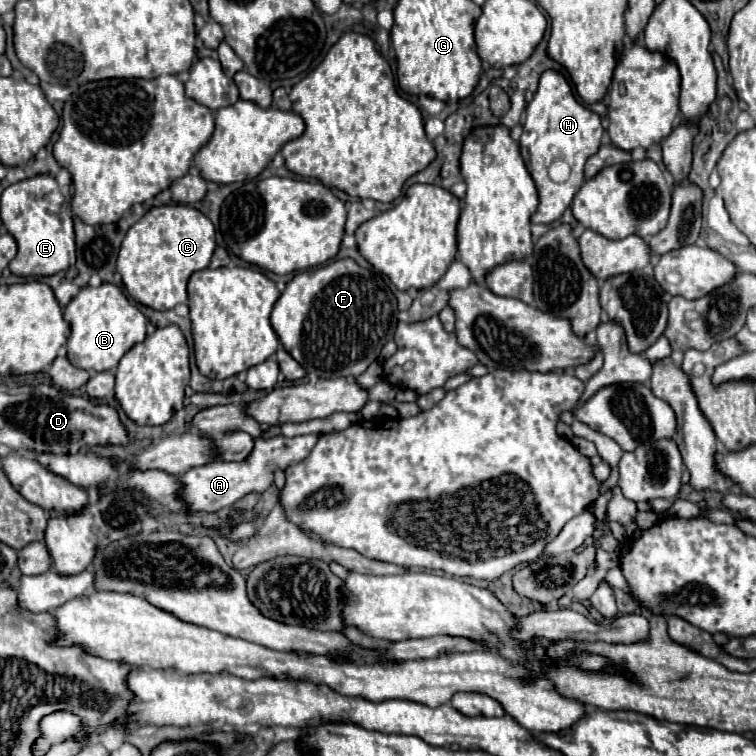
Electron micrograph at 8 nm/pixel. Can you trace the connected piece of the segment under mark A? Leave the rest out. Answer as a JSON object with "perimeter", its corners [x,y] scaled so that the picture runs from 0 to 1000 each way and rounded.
{"perimeter":[[[365,575],[357,581],[336,578],[336,594],[323,610],[317,610],[317,612],[288,610],[283,615],[267,615],[267,620],[251,620],[251,626],[238,628],[241,660],[249,665],[249,671],[254,676],[302,673],[323,655],[349,652],[362,639],[362,626],[368,620],[378,623],[384,615],[402,610],[410,602],[418,583],[421,583],[421,575],[397,575],[397,578],[386,578],[386,581],[381,581],[376,575]]]}

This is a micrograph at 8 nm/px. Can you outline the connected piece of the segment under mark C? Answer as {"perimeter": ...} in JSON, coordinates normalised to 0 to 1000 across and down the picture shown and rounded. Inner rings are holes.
{"perimeter":[[[212,271],[201,274],[169,303],[156,335],[153,356],[177,398],[220,411],[249,398],[246,374],[257,358],[275,353],[283,329],[283,298],[272,284],[249,271]]]}

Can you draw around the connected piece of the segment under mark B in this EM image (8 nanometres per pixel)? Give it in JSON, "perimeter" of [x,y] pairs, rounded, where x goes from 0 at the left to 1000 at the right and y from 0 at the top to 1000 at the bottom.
{"perimeter":[[[135,374],[127,382],[116,377],[108,380],[106,388],[87,403],[85,422],[95,435],[87,454],[90,475],[98,485],[114,491],[153,488],[164,467],[193,446],[193,419],[167,396],[161,382],[146,374]]]}

